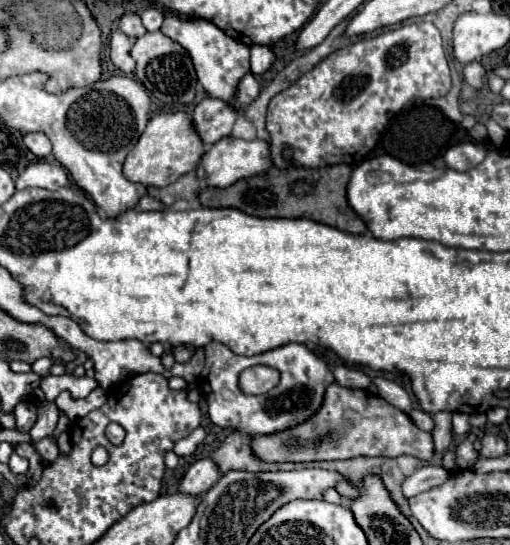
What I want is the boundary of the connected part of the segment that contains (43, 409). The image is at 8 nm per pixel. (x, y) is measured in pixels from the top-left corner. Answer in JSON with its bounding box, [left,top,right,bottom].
[30,401,58,441]

